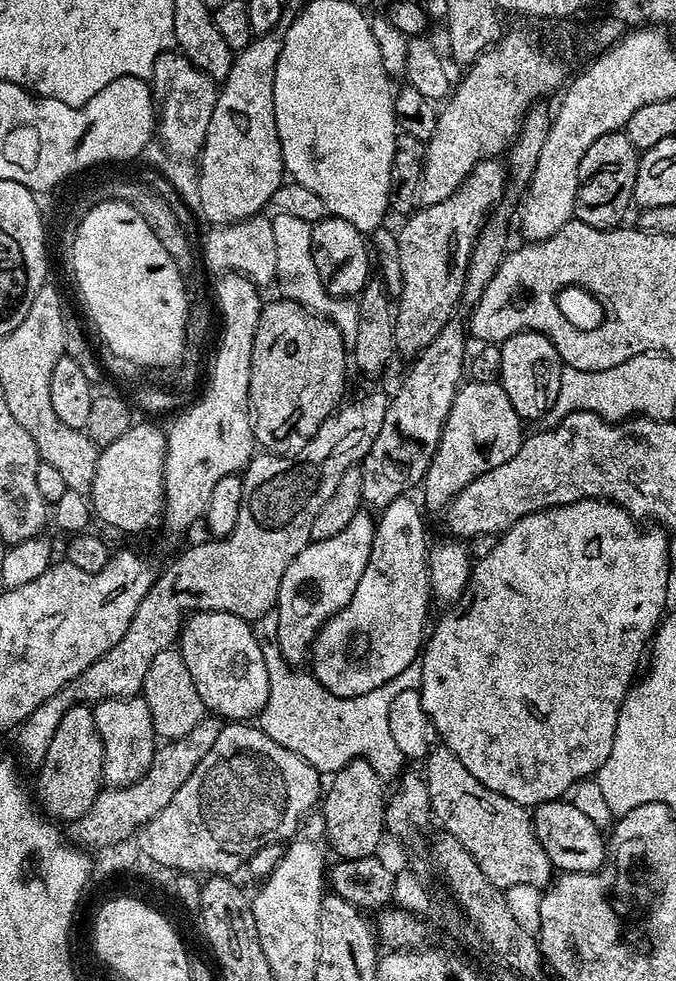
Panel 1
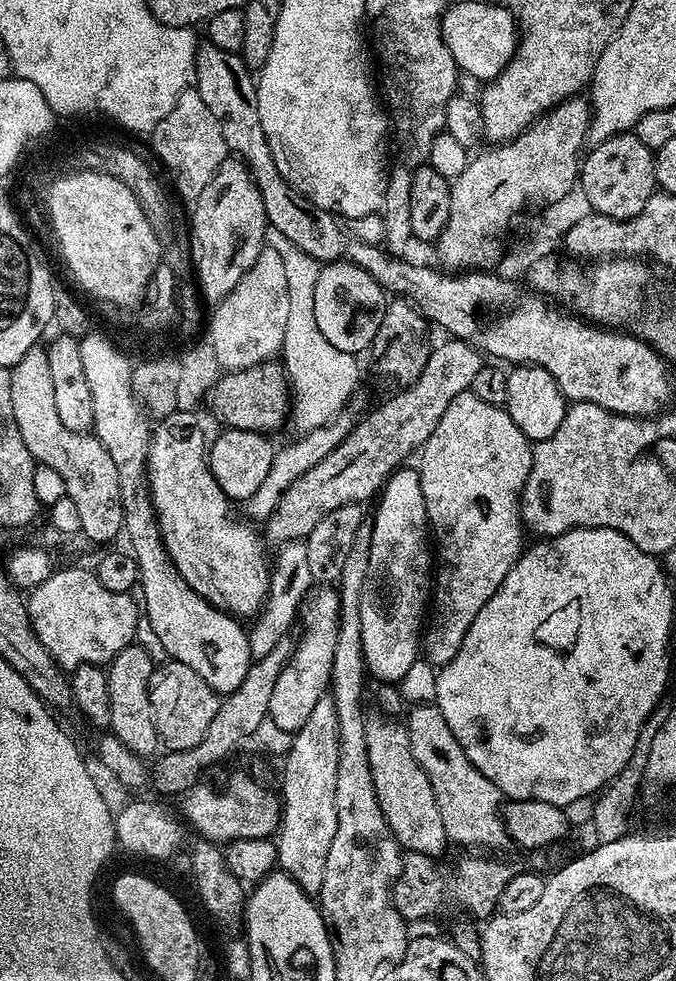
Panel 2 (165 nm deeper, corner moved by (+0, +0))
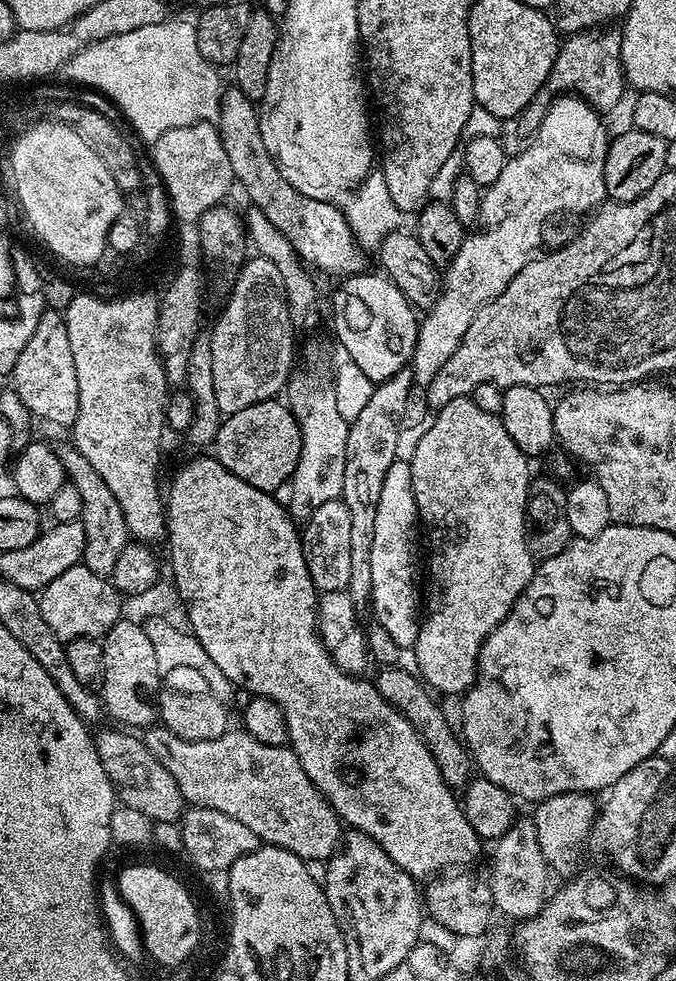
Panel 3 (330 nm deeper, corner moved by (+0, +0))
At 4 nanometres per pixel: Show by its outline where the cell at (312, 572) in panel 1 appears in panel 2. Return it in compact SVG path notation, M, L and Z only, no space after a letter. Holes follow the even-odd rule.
M316 586L304 598L300 605L298 624L304 627L304 633L300 640L295 641L292 656L288 659L288 665L278 674L278 682L274 682L274 694L270 694L270 710L268 719L274 722L274 726L282 726L282 730L295 734L304 726L307 718L313 713L314 706L330 688L332 680L332 663L334 662L334 642L338 642L338 622L340 621L340 593L332 586Z

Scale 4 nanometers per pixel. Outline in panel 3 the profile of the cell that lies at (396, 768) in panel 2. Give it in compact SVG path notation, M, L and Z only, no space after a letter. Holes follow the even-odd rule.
M407 371L375 385L373 397L362 414L351 422L346 449L346 468L339 499L350 510L350 582L346 591L354 602L357 613L369 611L372 603L370 582L370 548L374 543L375 519L378 515L378 498L382 494L382 482L386 472L398 458L400 448L400 423L408 412L408 395L414 389L414 380Z

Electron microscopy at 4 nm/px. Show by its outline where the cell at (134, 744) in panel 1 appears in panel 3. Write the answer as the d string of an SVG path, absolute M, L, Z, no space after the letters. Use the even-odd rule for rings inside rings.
M122 618L103 636L102 643L106 654L106 678L98 692L103 699L105 713L109 717L113 716L117 725L128 730L147 730L153 727L157 723L158 713L150 694L157 691L162 673L158 670L154 646L150 638L146 638L143 624Z

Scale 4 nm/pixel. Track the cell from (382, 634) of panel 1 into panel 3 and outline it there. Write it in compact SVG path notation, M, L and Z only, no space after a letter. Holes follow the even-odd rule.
M397 458L386 472L386 482L382 482L382 494L378 498L378 515L375 519L374 543L370 548L370 582L372 583L371 611L376 611L375 621L386 626L386 631L401 649L415 649L416 639L422 623L422 592L420 596L420 576L422 580L422 521L418 502L414 498L414 482L410 478L410 463Z

